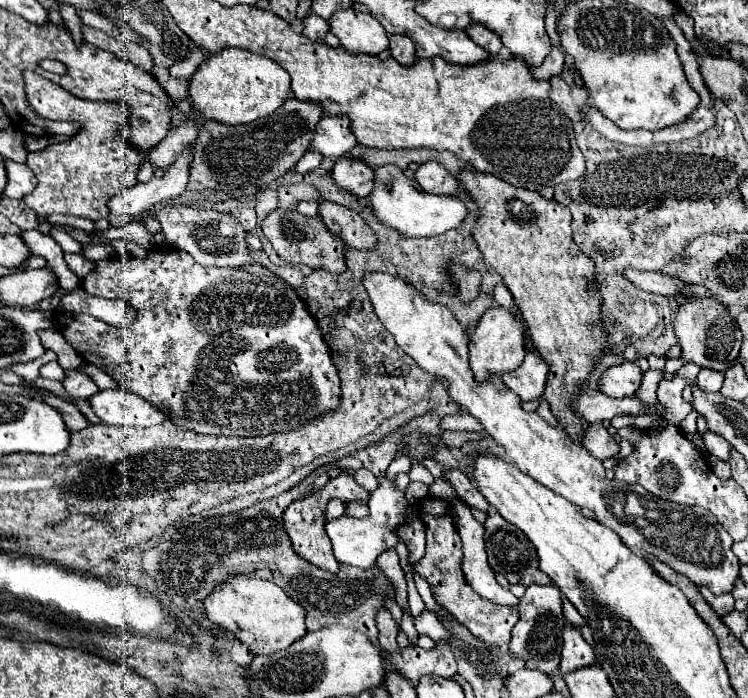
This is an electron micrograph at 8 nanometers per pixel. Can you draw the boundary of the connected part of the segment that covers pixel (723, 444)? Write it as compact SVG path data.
M706 431L706 433L702 435L702 439L704 439L706 449L708 449L712 455L720 457L722 461L726 461L726 459L728 459L728 453L730 453L730 443L728 443L722 435L716 435L714 431Z

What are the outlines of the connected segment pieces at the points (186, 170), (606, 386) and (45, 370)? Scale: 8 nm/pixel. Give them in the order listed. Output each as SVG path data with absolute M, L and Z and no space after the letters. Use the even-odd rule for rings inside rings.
M190 143L164 171L162 177L152 177L148 183L136 183L128 191L110 199L110 217L130 217L148 211L160 201L170 201L186 191L190 181L190 163L194 155L194 143Z
M622 363L602 375L602 393L610 397L634 395L642 383L642 371L636 363Z
M50 361L50 363L46 363L46 365L40 367L40 375L46 377L46 379L58 379L58 381L62 381L66 373L64 373L64 369L60 367L58 361Z

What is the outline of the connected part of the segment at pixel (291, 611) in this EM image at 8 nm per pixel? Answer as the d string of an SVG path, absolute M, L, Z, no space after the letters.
M242 575L228 579L226 583L218 585L216 591L208 595L204 605L206 605L206 613L210 621L234 633L242 643L250 647L254 655L276 653L280 649L290 647L294 641L306 635L304 607L294 603L290 597L286 597L284 591L272 581L264 581L256 577L242 577Z

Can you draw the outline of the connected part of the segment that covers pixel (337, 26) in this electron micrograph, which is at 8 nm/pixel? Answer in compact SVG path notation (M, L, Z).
M354 9L336 11L328 23L330 31L348 51L378 55L380 51L388 49L388 33L370 13Z

